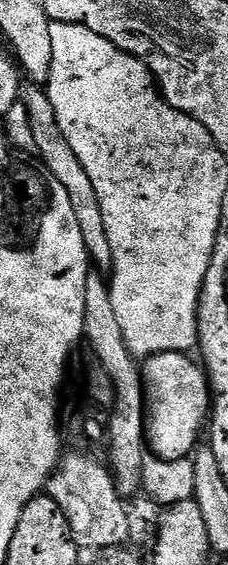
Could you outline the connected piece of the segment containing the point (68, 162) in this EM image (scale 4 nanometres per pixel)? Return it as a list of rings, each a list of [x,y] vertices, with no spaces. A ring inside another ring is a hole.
[[[28,84],[23,87],[22,101],[30,116],[30,128],[34,128],[34,144],[39,161],[54,175],[54,180],[66,188],[70,196],[70,204],[74,207],[74,216],[78,216],[78,228],[82,228],[82,240],[88,249],[89,259],[100,268],[112,265],[110,240],[106,240],[106,224],[102,224],[102,208],[98,204],[98,192],[94,192],[94,184],[90,184],[90,176],[86,176],[86,168],[74,156],[74,148],[66,144],[66,136],[62,136],[62,128],[58,126],[58,116],[54,116],[54,104],[50,104],[47,93],[39,85]]]

